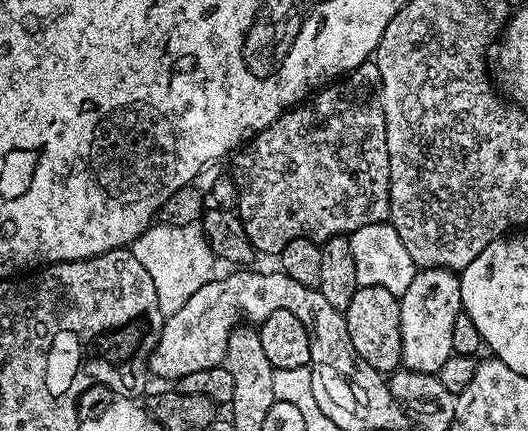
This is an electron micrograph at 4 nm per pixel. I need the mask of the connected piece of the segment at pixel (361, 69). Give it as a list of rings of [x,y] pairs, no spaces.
[[[374,60],[361,62],[346,77],[287,110],[246,142],[233,160],[229,169],[239,192],[237,214],[256,254],[277,255],[293,239],[304,237],[322,243],[331,237],[356,233],[369,223],[387,221],[391,216],[389,147],[381,71],[377,71]]]

